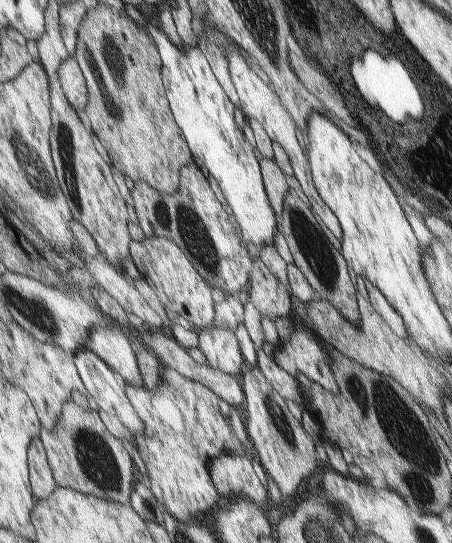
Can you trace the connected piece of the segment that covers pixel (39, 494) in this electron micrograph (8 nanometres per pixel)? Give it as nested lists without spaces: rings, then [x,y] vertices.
[[[37,437],[33,440],[29,455],[34,494],[38,500],[50,498],[59,485],[56,482],[42,438]]]

